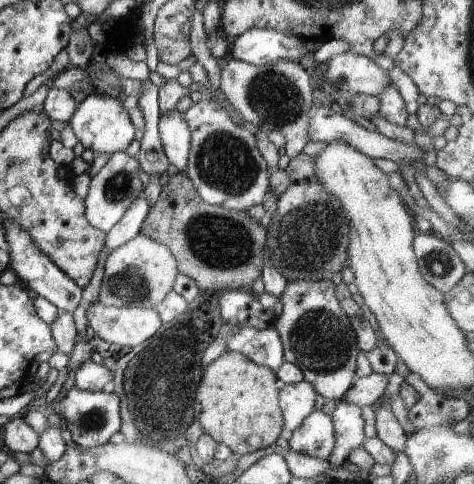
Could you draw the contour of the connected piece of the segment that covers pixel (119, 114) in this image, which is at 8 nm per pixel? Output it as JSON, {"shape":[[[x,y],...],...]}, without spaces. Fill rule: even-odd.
{"shape":[[[91,93],[78,103],[68,124],[85,149],[90,148],[96,153],[113,155],[118,151],[125,151],[136,134],[128,108],[128,102],[122,102],[119,97],[112,98],[105,94]]]}

